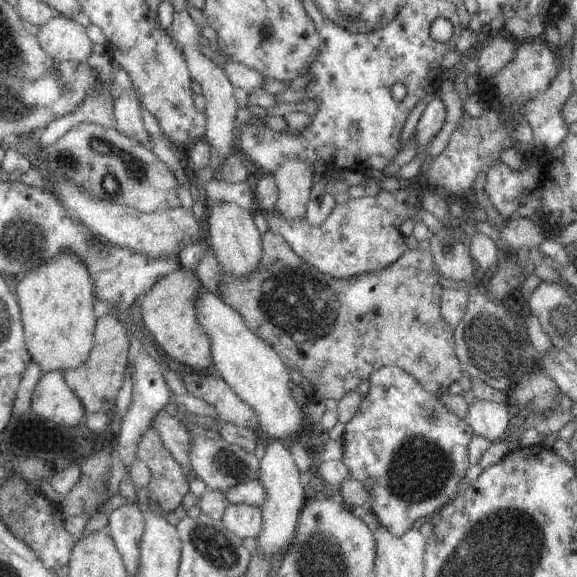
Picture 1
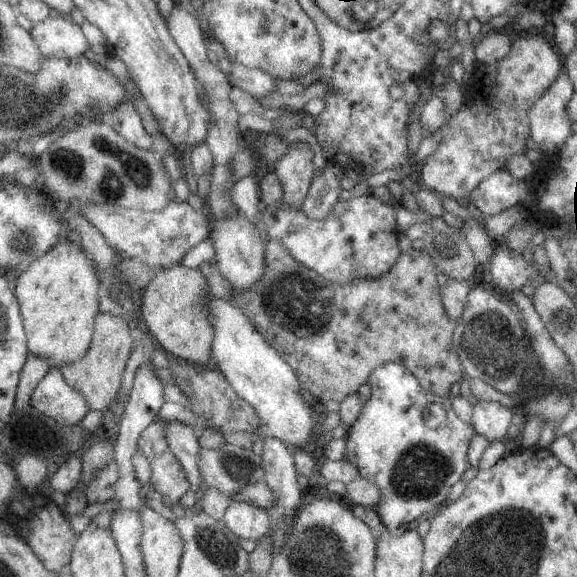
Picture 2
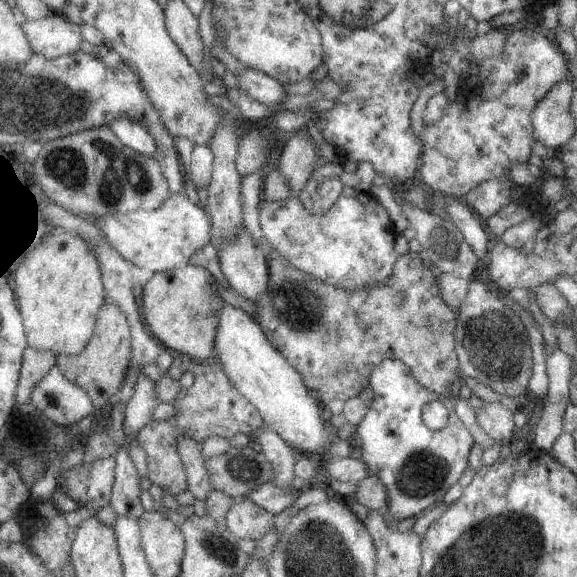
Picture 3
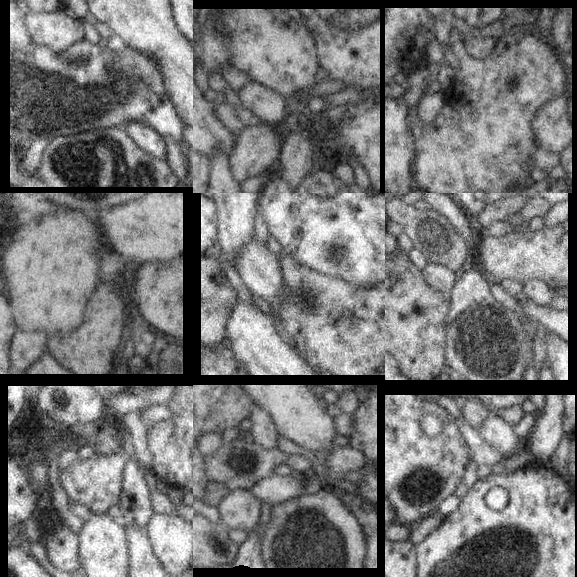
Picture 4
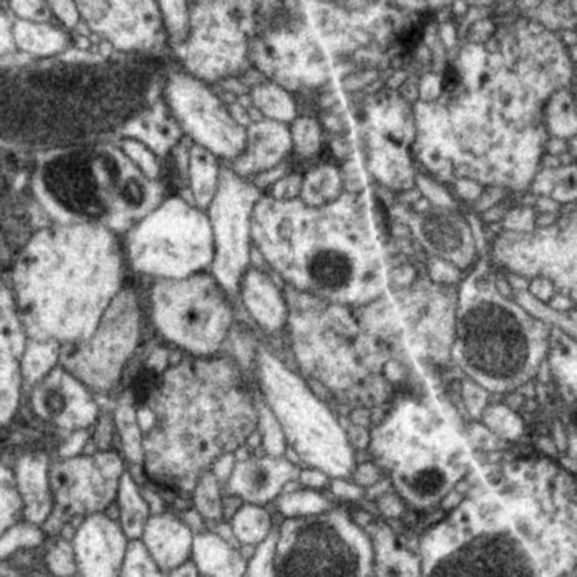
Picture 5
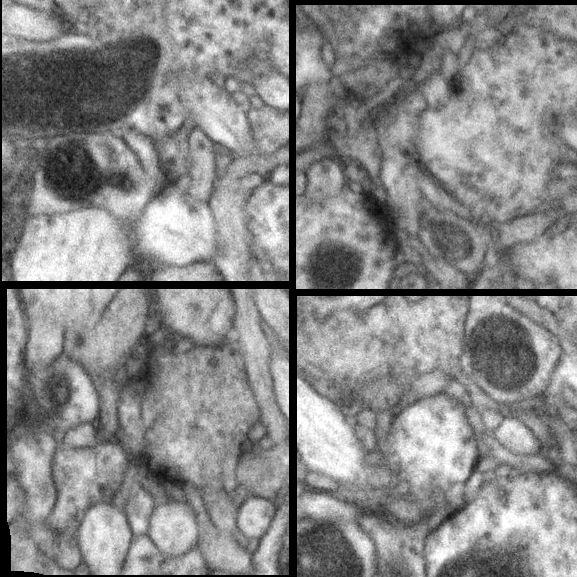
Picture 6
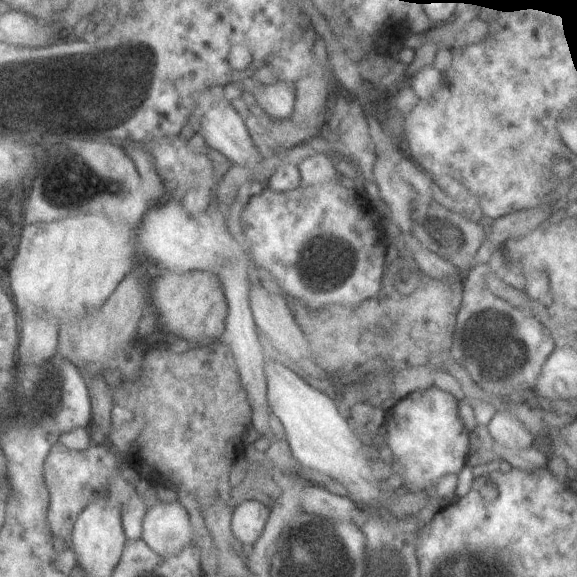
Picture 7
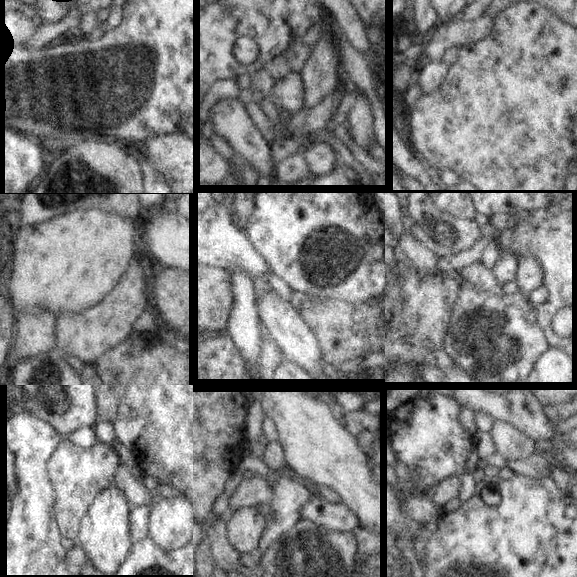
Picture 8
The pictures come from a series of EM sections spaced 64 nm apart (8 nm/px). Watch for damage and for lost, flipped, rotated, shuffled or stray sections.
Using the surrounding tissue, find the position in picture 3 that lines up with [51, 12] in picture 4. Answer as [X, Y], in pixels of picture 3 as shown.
[41, 18]

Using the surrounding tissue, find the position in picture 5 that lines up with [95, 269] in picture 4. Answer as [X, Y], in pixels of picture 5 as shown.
[107, 286]

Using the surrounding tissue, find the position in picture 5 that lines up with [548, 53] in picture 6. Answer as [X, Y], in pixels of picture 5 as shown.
[539, 43]

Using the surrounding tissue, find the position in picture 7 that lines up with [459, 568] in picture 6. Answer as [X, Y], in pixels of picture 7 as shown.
[451, 561]

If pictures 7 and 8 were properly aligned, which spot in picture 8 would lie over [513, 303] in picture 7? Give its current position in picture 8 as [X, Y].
[507, 300]

